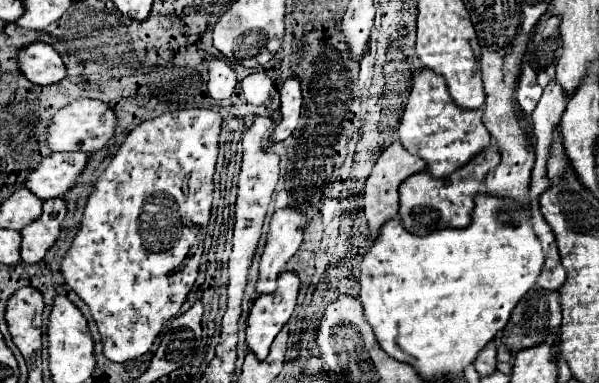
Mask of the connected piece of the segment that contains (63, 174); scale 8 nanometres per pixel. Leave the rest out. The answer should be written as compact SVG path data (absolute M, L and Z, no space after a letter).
M55 152L45 158L27 178L27 188L43 198L63 198L81 178L89 158L81 152Z

